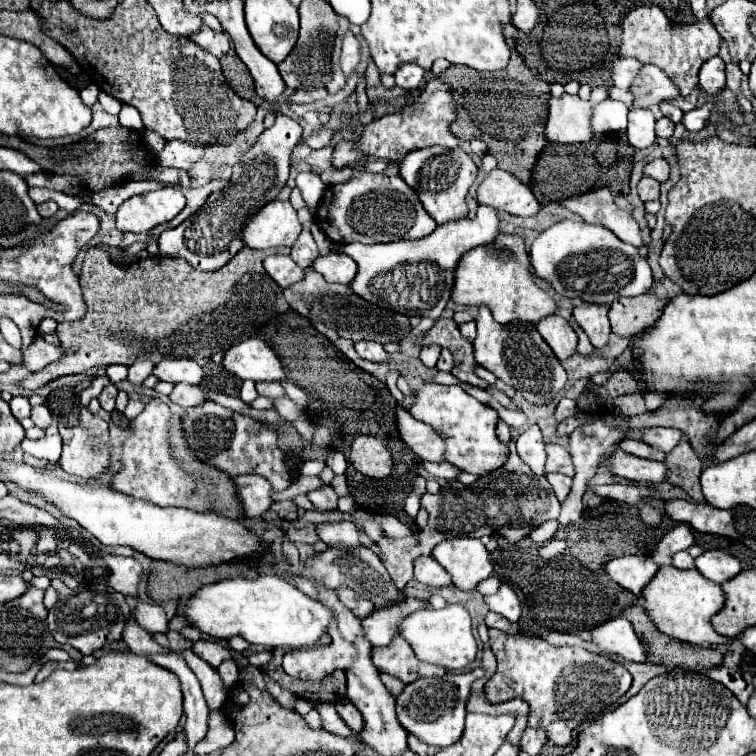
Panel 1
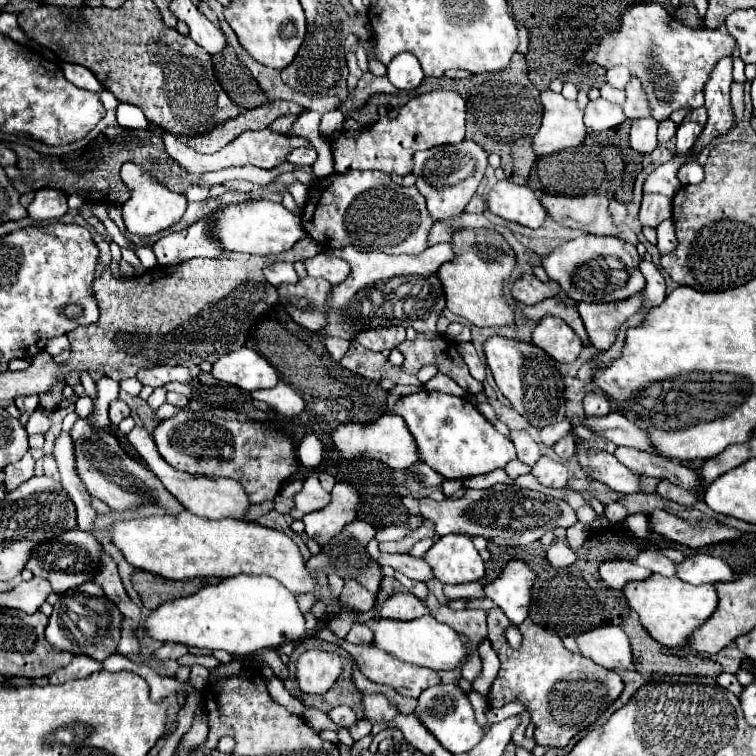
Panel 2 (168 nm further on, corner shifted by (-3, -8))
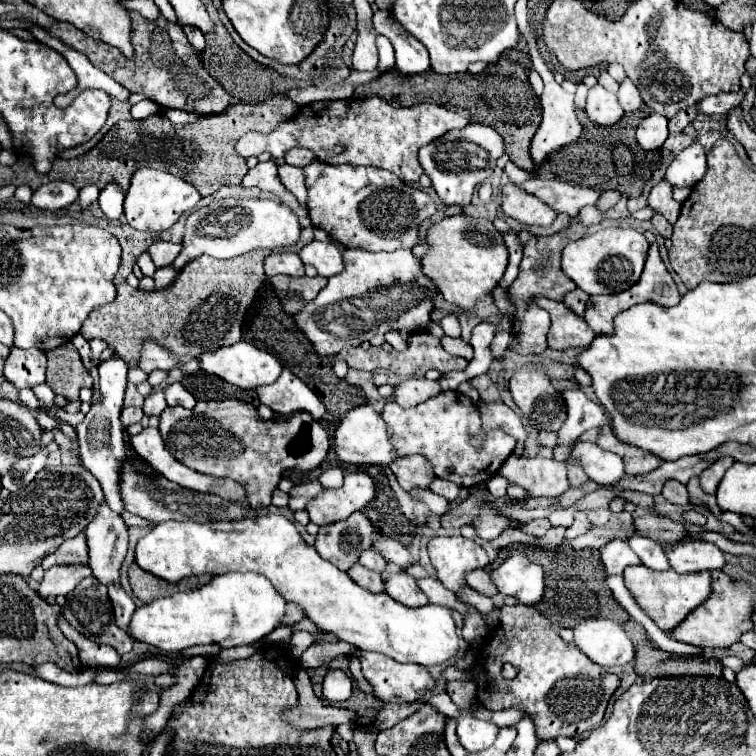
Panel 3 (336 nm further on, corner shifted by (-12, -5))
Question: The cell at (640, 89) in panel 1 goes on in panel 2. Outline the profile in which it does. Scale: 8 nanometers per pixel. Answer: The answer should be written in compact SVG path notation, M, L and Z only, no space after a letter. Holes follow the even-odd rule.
M631 79L625 87L625 93L627 93L627 101L623 103L623 109L629 119L641 119L651 115L651 105L647 103L647 95L639 79Z

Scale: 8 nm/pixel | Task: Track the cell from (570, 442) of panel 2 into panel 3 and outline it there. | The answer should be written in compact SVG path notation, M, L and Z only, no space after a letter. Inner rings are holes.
M568 464L568 480L572 488L580 488L588 482L588 476L584 474L584 470L578 464Z

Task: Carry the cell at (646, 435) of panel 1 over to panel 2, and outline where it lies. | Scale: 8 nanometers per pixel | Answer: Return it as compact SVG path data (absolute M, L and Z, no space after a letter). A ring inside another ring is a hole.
M609 413L605 417L595 417L589 421L583 421L589 429L597 431L603 439L613 441L615 445L625 445L625 447L635 447L647 453L653 453L655 447L651 447L651 439L647 439L647 431L641 427L635 427L627 417L621 413Z

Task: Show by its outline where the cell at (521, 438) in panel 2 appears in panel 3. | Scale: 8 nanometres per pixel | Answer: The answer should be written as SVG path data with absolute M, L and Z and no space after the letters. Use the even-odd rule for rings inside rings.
M480 402L478 412L486 430L500 428L506 434L514 436L518 442L526 442L526 432L520 416L508 408L504 402Z

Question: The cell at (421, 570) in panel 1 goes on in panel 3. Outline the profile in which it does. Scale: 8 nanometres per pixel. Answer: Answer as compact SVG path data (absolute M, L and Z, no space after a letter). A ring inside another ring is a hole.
M378 536L372 544L372 550L380 552L380 556L386 560L386 562L394 562L398 566L408 566L412 564L412 558L410 558L410 552L406 546L402 546L400 542L396 542L394 538L388 538L388 536Z

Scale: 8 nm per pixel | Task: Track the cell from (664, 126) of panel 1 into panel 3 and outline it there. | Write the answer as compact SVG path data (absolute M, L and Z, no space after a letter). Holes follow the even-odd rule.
M692 106L692 108L684 108L680 110L670 122L668 122L668 128L670 128L670 134L680 134L694 118L698 116L698 106Z

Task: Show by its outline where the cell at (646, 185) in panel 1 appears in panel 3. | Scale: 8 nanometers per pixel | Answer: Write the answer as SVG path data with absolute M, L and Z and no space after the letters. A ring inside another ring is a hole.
M658 212L654 214L654 218L652 218L652 224L654 224L654 228L664 236L664 238L670 238L672 236L672 224L664 218L664 216L660 216Z

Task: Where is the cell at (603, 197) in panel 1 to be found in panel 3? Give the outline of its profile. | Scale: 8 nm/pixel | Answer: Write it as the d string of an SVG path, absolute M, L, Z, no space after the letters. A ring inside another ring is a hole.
M532 178L520 184L520 190L538 196L544 204L548 204L554 212L564 212L568 216L576 216L580 208L598 202L598 192L588 186L574 186L562 180L546 180Z

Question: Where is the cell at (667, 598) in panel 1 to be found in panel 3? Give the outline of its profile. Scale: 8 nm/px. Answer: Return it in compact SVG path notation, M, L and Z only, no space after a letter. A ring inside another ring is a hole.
M628 566L624 570L624 586L634 596L636 604L654 620L654 624L670 632L680 624L692 608L702 604L710 596L710 574L708 572L694 572L694 574L678 574L672 570L656 572L646 566Z

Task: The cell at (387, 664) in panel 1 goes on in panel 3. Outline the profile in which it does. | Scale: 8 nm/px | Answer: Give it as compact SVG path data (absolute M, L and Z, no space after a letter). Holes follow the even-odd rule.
M358 652L362 674L374 688L374 696L390 704L420 700L434 688L434 678L420 664L400 664L384 654Z

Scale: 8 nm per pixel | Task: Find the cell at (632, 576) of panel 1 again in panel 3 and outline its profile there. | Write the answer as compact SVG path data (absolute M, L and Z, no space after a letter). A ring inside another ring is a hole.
M610 540L600 548L600 558L608 574L622 574L626 566L640 564L640 558L630 550L626 540Z

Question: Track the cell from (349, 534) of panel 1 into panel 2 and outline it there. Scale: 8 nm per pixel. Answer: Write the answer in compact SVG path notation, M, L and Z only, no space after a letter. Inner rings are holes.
M337 483L331 491L331 503L321 511L313 511L303 517L305 533L319 545L329 543L349 521L355 519L357 503L357 491L347 483Z

